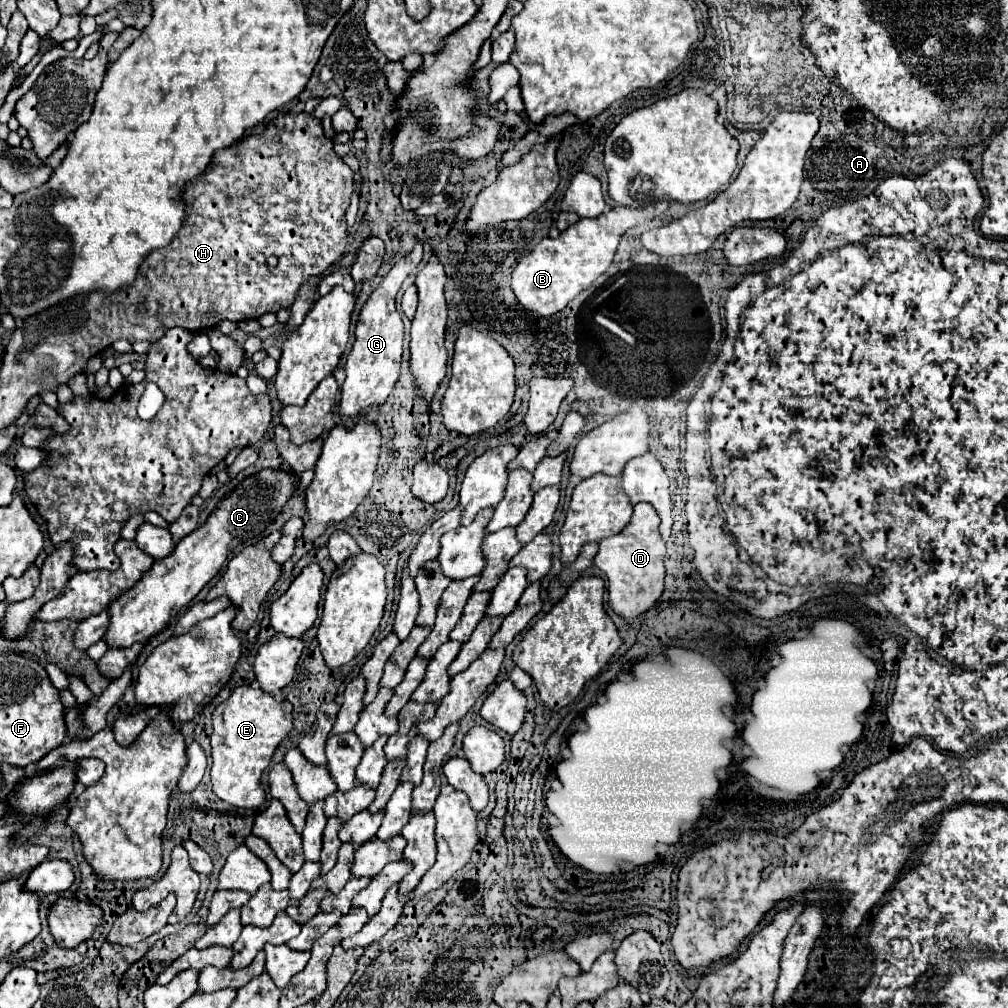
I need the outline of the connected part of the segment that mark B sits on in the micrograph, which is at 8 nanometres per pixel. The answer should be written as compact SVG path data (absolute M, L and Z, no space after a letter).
M617 206L597 218L581 218L557 238L543 238L535 250L515 266L511 274L511 286L519 304L543 318L563 310L577 294L589 288L591 282L611 266L621 236L629 228L641 224L643 218L647 218L643 210Z

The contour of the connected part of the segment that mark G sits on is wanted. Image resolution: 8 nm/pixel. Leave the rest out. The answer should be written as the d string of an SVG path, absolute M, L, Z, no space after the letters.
M417 244L413 252L401 258L389 274L381 280L381 284L373 290L359 312L359 320L355 326L355 344L345 362L345 382L341 386L341 402L339 412L345 418L355 418L369 410L371 406L381 406L391 394L395 382L401 372L401 354L403 354L403 322L395 308L395 296L403 284L403 280L413 272L413 268L421 262L423 246Z

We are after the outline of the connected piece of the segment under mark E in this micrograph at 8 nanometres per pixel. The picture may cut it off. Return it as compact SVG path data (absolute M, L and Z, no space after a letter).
M239 686L233 694L221 702L213 712L213 734L211 734L211 782L213 792L241 808L259 808L265 800L261 788L261 774L269 766L275 748L293 728L293 706L277 702L271 694L253 686Z

